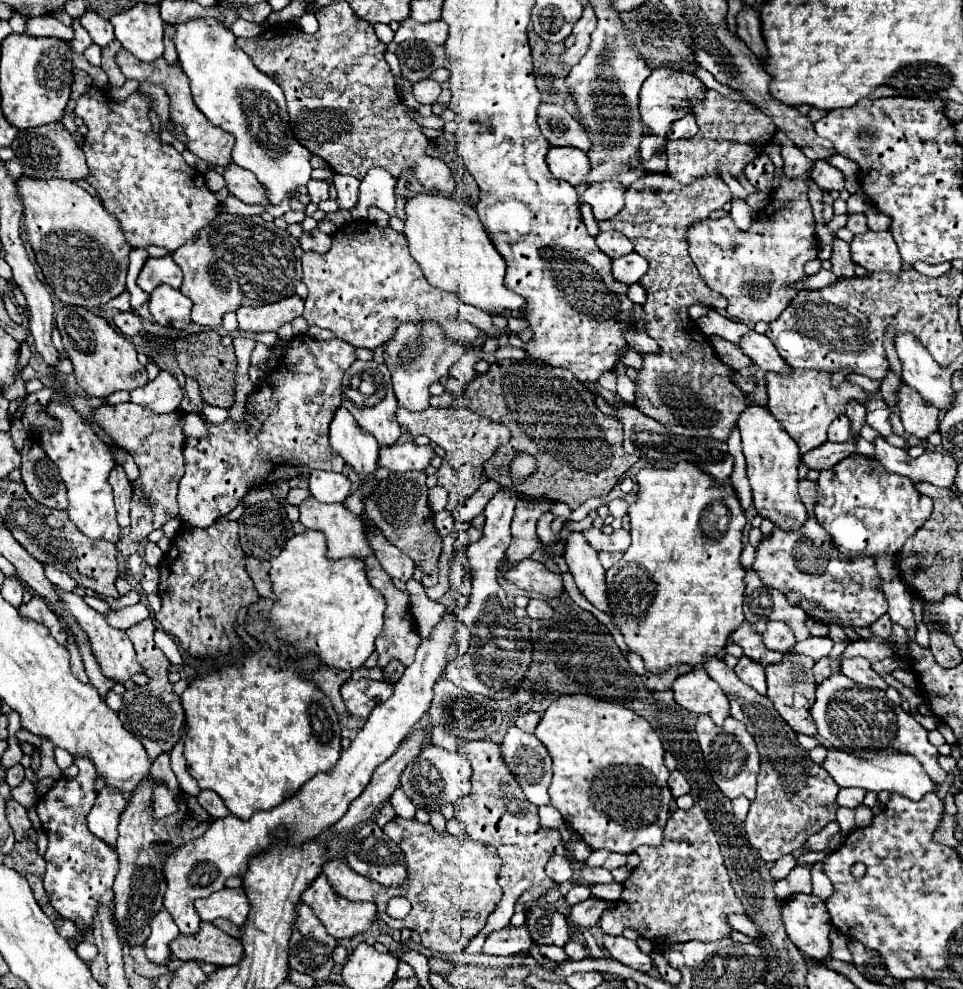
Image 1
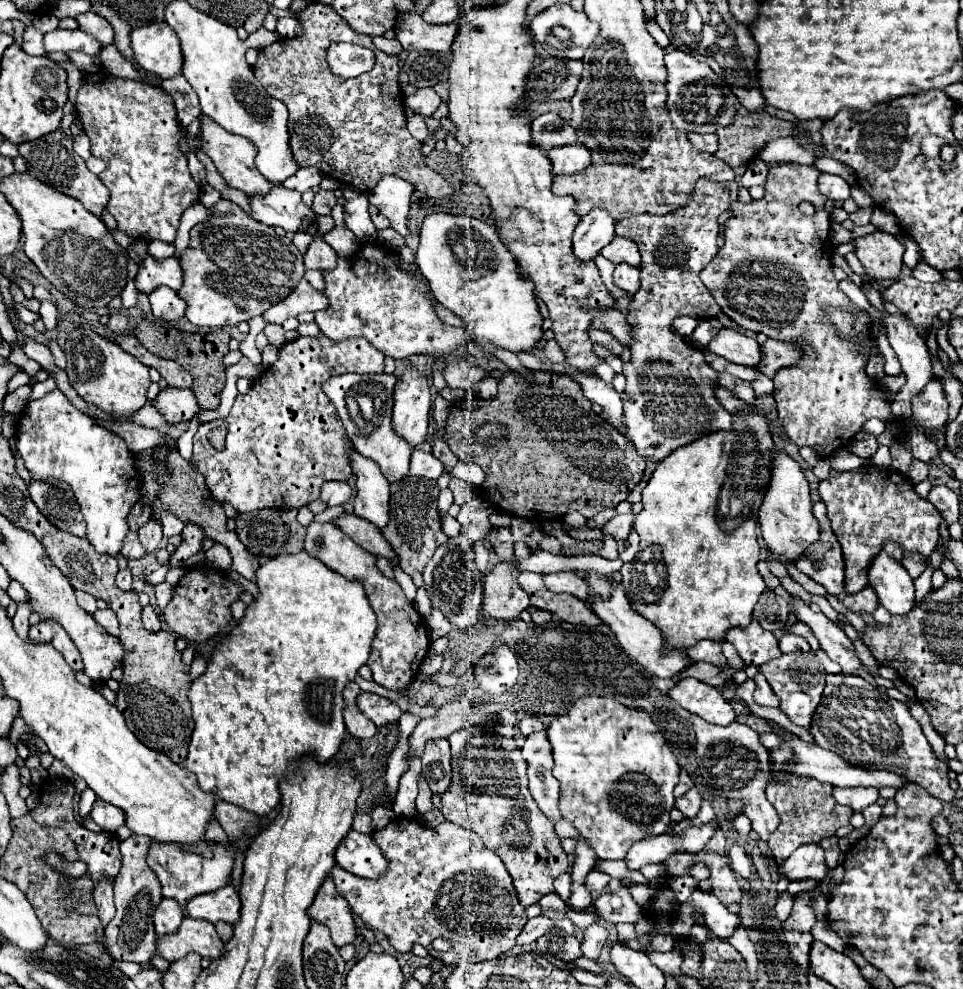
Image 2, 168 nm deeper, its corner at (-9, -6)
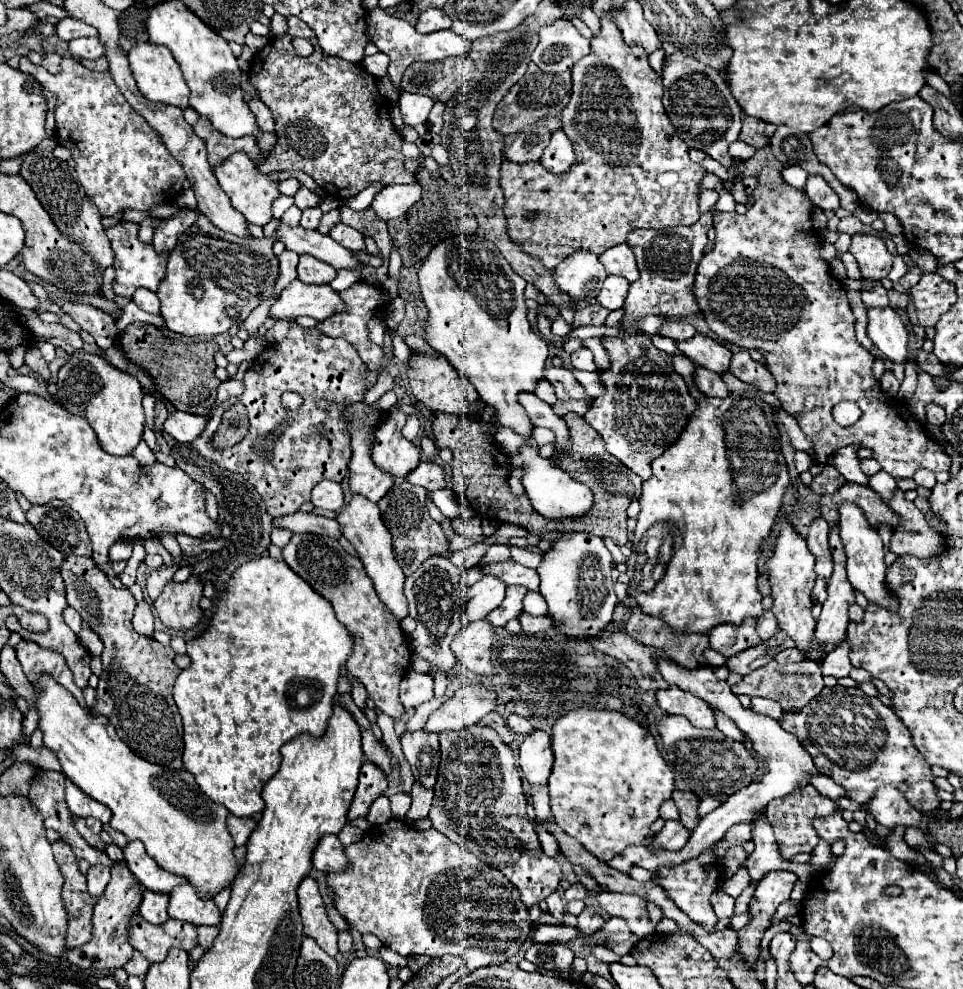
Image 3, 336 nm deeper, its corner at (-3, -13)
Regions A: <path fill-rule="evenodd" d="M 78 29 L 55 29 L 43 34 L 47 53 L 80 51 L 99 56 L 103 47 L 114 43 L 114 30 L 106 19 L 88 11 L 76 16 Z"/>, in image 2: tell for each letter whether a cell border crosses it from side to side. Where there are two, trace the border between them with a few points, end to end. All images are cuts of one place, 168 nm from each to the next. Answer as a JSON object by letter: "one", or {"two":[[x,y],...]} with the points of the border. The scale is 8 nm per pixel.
{"A":{"two":[[78,29],[88,31],[103,46]]}}

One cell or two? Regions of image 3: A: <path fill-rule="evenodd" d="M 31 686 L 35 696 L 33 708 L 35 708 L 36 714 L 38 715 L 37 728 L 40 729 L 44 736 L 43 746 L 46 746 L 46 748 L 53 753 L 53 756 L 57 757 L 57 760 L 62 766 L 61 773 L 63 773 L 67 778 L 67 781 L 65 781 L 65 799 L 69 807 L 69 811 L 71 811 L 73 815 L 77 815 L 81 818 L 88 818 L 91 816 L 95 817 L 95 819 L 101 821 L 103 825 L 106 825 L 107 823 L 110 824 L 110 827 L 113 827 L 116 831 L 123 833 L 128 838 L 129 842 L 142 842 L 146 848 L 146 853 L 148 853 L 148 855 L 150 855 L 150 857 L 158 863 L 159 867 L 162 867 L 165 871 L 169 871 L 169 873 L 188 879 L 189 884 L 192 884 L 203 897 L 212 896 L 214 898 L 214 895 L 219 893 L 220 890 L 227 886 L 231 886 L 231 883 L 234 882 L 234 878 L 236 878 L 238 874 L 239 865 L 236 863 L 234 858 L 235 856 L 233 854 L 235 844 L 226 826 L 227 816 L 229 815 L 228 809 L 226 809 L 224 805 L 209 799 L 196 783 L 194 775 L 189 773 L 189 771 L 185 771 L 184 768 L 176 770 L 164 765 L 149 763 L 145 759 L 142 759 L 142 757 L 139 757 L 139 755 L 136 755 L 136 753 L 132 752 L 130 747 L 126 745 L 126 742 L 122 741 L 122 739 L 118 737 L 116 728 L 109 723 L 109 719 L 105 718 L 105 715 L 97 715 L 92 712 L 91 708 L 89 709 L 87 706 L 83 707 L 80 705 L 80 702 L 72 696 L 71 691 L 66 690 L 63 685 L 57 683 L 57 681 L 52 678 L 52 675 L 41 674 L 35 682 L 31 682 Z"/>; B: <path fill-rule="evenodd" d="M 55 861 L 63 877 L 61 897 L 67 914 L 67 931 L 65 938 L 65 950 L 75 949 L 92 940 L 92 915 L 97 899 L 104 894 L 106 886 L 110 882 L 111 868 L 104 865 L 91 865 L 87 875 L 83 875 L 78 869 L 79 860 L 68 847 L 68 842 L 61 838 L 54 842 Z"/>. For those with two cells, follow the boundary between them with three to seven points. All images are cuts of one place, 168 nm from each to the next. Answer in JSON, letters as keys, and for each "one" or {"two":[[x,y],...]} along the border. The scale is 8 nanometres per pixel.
{"A":{"two":[[67,780],[85,794],[101,802],[108,809],[112,815],[109,823]]},"B":{"two":[[85,875],[87,890],[96,900]]}}

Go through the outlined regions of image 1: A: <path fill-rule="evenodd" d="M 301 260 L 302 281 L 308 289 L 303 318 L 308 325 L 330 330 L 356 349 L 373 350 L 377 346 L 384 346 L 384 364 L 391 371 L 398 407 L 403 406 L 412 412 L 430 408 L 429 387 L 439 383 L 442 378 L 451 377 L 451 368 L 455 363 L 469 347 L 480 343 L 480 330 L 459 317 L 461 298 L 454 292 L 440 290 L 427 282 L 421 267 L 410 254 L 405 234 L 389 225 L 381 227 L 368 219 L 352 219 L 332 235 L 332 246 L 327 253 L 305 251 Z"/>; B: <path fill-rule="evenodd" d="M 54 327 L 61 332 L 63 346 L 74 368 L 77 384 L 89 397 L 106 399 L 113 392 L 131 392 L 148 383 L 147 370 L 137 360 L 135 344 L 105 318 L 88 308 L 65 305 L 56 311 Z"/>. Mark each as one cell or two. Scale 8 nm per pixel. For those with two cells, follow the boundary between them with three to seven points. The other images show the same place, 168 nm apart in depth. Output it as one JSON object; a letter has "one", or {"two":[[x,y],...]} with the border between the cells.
{"A":{"two":[[384,345],[404,321],[433,319],[447,336],[463,342],[468,347]]},"B":"one"}

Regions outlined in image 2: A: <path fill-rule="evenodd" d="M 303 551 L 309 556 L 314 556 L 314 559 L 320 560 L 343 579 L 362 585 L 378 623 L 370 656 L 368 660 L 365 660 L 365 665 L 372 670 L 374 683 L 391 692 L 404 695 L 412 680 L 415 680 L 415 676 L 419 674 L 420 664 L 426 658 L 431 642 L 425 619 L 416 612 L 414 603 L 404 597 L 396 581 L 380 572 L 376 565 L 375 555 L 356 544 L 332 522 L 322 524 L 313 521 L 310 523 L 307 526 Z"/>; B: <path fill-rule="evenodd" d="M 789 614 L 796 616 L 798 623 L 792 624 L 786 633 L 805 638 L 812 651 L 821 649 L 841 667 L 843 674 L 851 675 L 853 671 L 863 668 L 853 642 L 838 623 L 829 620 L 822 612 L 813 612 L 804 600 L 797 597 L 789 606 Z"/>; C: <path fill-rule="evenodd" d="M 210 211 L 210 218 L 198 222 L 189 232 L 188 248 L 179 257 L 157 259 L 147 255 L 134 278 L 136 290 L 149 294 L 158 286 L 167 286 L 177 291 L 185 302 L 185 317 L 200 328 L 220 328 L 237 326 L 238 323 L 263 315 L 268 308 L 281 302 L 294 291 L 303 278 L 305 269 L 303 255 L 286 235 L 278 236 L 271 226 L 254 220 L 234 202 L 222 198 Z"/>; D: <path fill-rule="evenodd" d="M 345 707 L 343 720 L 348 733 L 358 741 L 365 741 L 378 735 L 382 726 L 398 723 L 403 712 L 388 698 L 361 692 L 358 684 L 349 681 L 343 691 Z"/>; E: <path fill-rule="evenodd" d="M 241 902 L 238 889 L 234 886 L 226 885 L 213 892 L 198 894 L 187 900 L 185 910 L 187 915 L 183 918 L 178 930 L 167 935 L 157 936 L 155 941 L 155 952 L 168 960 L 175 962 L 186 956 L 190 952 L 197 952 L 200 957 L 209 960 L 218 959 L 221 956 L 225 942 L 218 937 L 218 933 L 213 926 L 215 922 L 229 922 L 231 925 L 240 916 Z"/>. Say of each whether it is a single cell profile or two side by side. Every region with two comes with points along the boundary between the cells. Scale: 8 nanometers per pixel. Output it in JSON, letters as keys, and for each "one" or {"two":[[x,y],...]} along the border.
{"A":"one","B":{"two":[[798,623],[804,623],[809,628],[817,640],[819,648]]},"C":{"two":[[178,257],[182,273],[182,282],[178,290]]},"D":{"two":[[361,693],[356,699],[358,708],[378,729]]},"E":{"two":[[186,915],[206,919],[212,924]]}}

